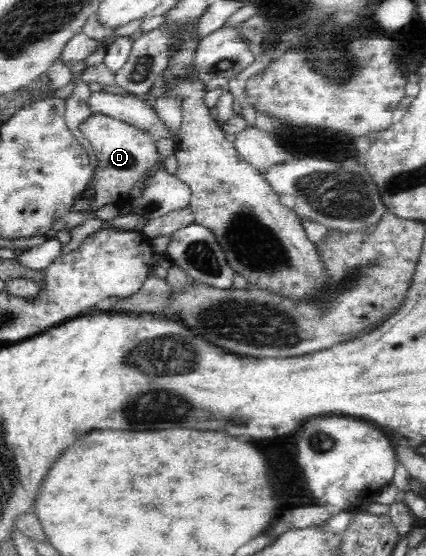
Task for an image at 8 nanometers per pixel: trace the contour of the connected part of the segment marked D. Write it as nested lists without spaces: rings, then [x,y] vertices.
[[[92,115],[79,126],[81,134],[91,144],[95,158],[97,158],[97,168],[92,170],[88,183],[84,190],[91,190],[93,196],[87,200],[83,193],[74,196],[70,202],[69,211],[77,214],[91,214],[97,212],[107,204],[123,205],[130,201],[129,192],[132,190],[135,182],[143,176],[146,170],[157,164],[159,160],[156,142],[151,135],[141,133],[130,124],[109,119],[109,116]]]

